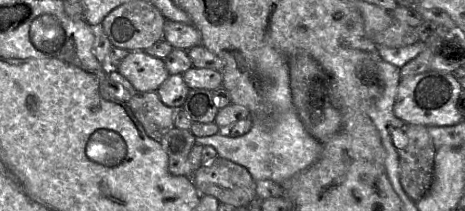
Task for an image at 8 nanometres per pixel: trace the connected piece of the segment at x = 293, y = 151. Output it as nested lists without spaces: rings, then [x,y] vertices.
[[[264,46],[257,55],[256,73],[266,106],[273,115],[272,125],[255,118],[251,130],[242,136],[231,137],[220,131],[212,136],[196,137],[196,144],[214,147],[219,157],[245,167],[255,181],[270,179],[281,185],[314,164],[322,153],[323,144],[306,131],[298,116],[292,100],[288,57],[271,46]]]

